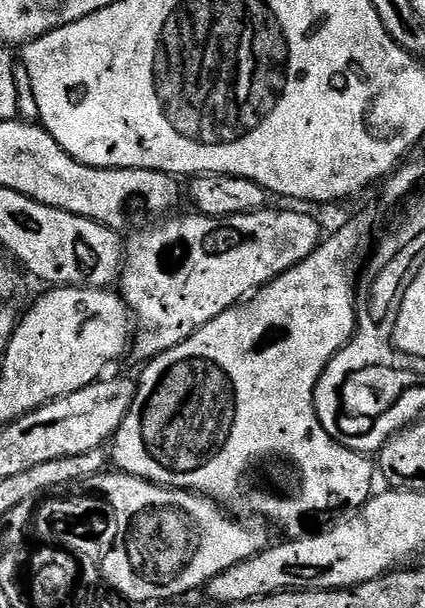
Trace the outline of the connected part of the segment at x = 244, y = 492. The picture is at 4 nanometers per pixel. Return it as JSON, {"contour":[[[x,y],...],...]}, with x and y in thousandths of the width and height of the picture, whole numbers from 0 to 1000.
{"contour":[[[849,347],[842,354],[826,355],[776,393],[774,388],[758,391],[744,410],[720,426],[704,429],[704,436],[694,436],[685,444],[645,456],[584,495],[541,505],[515,521],[487,528],[487,535],[478,535],[459,548],[449,548],[449,554],[440,554],[421,567],[412,567],[402,574],[374,581],[362,590],[348,592],[334,602],[341,605],[334,607],[332,618],[320,618],[315,656],[308,660],[287,696],[261,717],[261,730],[266,729],[264,766],[296,781],[325,781],[329,788],[346,788],[353,794],[374,794],[384,801],[428,801],[433,808],[480,813],[527,836],[532,842],[558,850],[567,850],[567,845],[616,847],[619,852],[654,860],[673,873],[673,882],[680,883],[706,882],[720,870],[746,870],[758,862],[781,863],[828,847],[833,840],[842,840],[882,808],[882,799],[878,801],[880,757],[861,752],[847,742],[828,742],[824,735],[812,735],[774,717],[769,706],[760,706],[746,684],[736,648],[746,638],[751,620],[765,610],[765,602],[828,558],[831,548],[840,541],[835,446],[831,452],[821,433],[835,431],[847,423],[859,400],[873,398],[871,401],[875,401],[880,398],[878,378],[885,373],[887,360],[868,347]]]}

